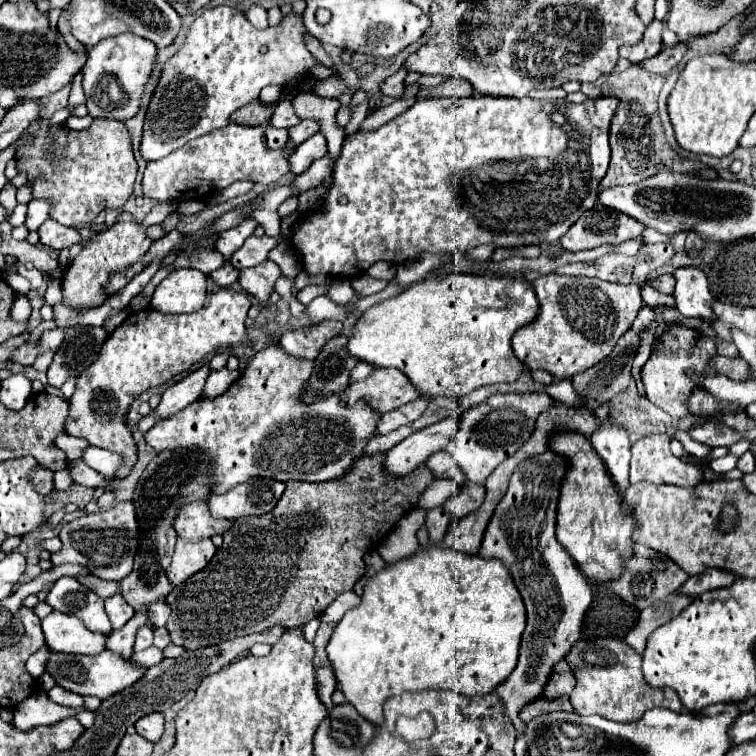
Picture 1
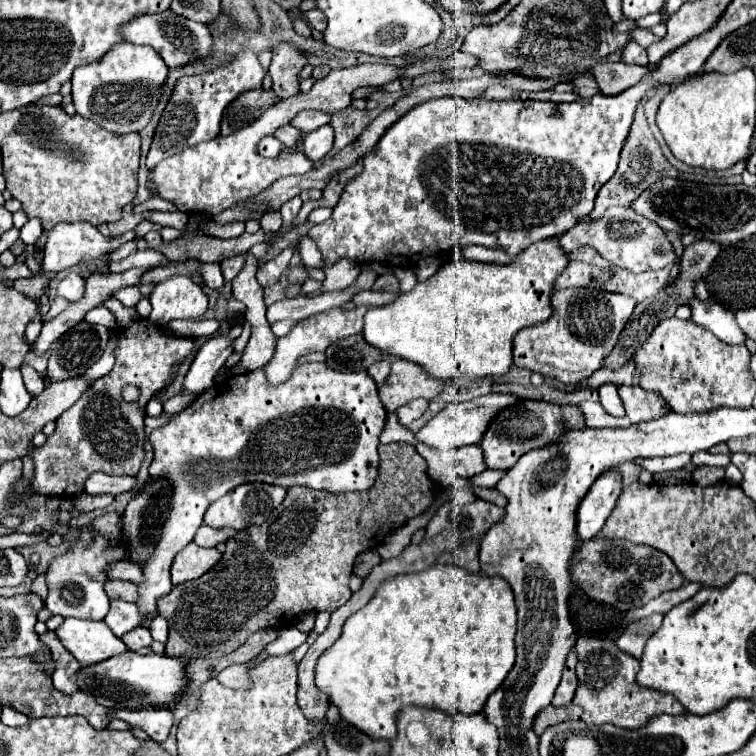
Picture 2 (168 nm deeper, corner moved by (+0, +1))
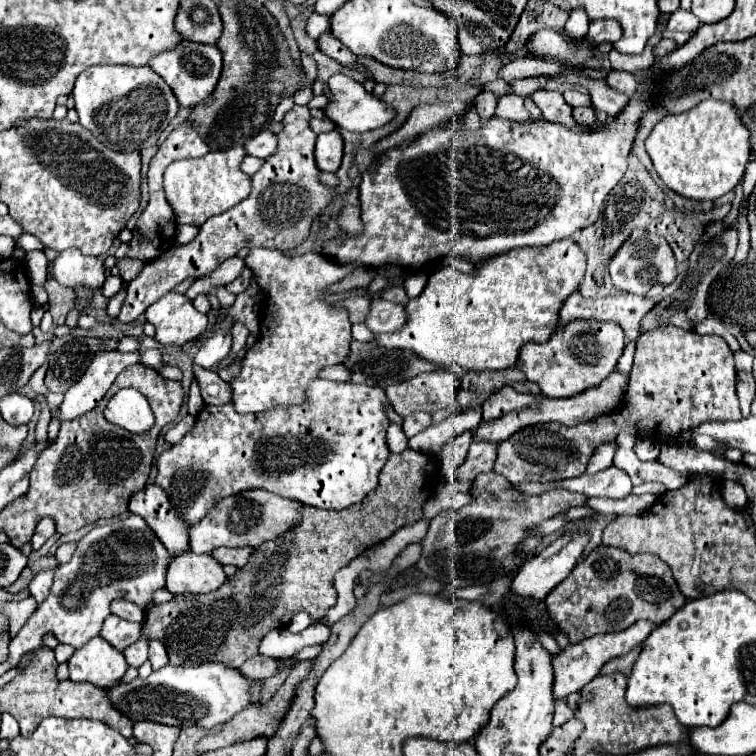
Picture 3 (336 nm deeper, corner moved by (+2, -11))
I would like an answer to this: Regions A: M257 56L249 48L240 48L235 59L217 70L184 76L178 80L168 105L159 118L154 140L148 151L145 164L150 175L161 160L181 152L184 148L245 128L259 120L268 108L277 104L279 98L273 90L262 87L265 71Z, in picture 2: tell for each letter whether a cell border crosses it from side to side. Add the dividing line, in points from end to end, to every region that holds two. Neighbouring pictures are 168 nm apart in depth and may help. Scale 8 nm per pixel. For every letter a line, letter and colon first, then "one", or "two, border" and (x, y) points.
A: two, border (261, 87), (253, 87), (243, 91), (223, 110), (219, 122), (219, 134)

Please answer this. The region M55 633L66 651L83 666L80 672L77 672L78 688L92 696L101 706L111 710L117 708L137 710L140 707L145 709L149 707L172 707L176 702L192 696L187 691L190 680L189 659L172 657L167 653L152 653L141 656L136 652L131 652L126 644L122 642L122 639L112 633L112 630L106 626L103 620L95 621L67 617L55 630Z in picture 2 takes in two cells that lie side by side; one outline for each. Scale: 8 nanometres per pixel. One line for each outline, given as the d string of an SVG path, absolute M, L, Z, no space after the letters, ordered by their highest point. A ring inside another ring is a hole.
M67 617L55 633L66 651L83 667L128 651L122 639L116 637L103 620Z
M131 650L99 664L82 667L77 672L78 688L92 696L98 704L111 710L172 707L176 702L192 696L187 691L189 680L189 659L172 657L167 653L141 656Z

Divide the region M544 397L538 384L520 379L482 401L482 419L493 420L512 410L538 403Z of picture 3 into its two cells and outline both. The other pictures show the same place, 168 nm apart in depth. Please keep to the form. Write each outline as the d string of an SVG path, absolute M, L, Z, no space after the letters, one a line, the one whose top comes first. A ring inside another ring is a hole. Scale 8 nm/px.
M524 379L518 380L517 383L514 383L513 387L515 391L518 391L521 394L535 397L538 397L541 394L541 389L538 387L538 384Z
M508 385L482 401L482 419L483 421L493 420L512 410L538 403L544 397L543 394L538 397L521 394L515 391L513 385Z

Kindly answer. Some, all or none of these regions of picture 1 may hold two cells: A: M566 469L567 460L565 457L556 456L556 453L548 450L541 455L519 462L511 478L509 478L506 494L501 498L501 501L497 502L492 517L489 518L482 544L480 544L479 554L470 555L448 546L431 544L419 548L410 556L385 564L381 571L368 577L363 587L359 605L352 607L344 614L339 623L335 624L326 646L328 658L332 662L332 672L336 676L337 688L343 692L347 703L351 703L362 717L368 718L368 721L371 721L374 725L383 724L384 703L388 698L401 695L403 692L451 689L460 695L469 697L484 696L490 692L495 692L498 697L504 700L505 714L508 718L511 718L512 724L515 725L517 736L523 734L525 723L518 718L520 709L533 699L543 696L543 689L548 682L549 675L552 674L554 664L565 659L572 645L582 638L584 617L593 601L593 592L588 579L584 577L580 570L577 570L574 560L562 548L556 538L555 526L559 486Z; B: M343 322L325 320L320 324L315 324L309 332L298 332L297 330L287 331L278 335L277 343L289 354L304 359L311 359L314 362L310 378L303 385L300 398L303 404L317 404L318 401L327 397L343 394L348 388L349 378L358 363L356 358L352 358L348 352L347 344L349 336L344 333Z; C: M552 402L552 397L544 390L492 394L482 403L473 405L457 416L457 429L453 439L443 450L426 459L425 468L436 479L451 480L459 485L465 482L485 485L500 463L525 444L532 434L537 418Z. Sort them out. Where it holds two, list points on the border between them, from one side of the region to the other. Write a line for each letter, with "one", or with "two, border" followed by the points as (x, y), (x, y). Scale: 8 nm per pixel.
A: two, border (478, 555), (495, 557), (509, 570), (526, 611), (515, 667), (495, 691)
B: two, border (343, 333), (331, 338), (319, 350), (314, 360)
C: two, border (442, 450), (446, 451), (453, 458), (467, 481)

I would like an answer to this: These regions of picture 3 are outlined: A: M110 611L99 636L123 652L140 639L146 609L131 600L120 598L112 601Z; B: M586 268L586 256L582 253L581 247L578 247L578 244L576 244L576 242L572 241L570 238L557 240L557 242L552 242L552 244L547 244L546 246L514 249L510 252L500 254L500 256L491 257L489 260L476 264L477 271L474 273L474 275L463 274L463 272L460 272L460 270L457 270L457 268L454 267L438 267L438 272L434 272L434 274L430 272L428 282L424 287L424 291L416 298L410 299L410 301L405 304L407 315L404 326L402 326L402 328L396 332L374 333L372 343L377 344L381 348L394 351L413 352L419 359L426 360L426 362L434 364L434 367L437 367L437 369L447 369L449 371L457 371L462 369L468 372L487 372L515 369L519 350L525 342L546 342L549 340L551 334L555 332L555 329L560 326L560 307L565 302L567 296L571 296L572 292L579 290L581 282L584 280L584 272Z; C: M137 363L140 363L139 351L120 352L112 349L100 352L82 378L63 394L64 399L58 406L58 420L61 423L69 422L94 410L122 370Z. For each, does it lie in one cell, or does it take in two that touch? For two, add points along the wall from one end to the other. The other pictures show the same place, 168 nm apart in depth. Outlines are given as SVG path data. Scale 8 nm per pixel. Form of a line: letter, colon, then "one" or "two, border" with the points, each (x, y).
A: two, border (110, 613), (130, 621), (142, 623)
B: one
C: one

